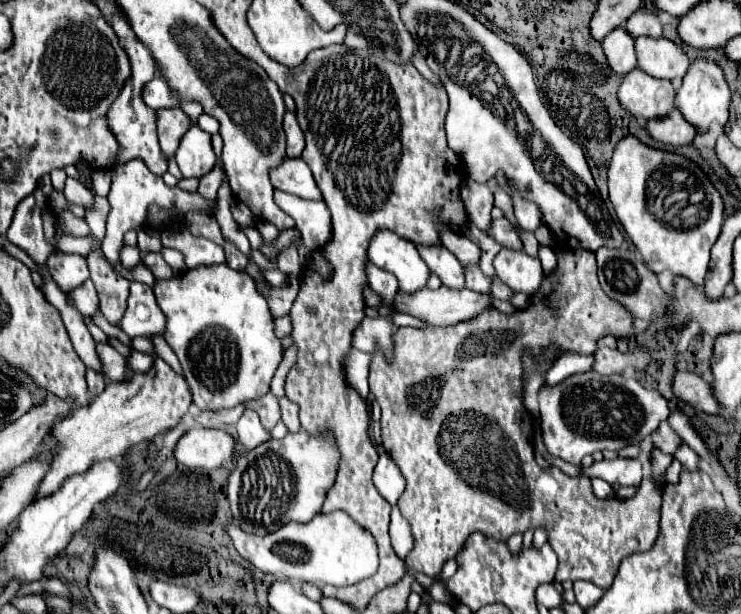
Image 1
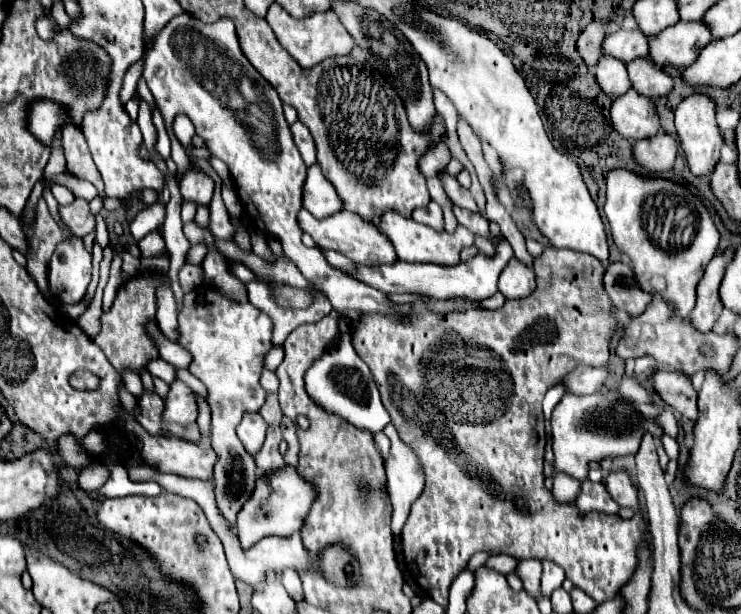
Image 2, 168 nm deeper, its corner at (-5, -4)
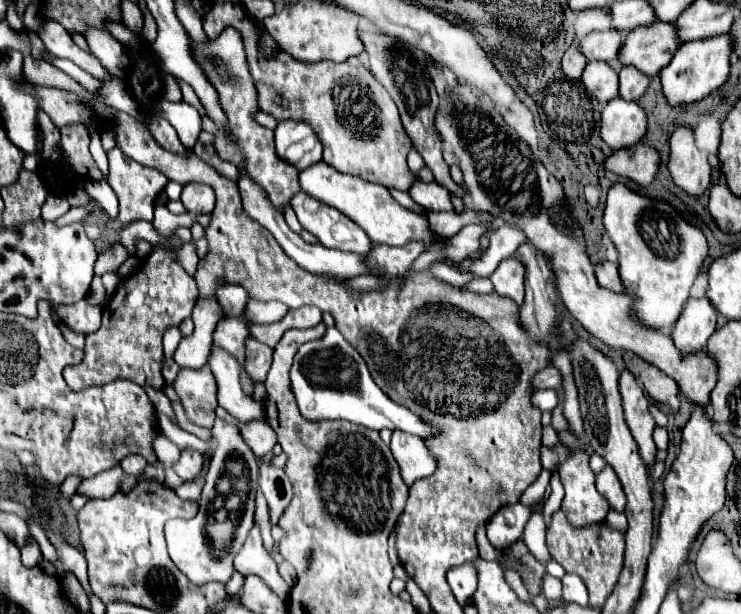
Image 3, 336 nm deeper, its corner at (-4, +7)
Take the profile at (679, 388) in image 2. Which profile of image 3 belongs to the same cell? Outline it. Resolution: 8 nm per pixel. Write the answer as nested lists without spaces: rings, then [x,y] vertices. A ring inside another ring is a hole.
[[[625,351],[623,353],[623,361],[627,365],[627,369],[635,375],[635,379],[643,385],[643,389],[647,391],[647,395],[659,403],[665,403],[669,395],[679,395],[677,393],[677,383],[669,381],[669,377],[665,377],[661,371],[653,369],[653,365],[649,365],[647,361],[641,361],[637,355]]]

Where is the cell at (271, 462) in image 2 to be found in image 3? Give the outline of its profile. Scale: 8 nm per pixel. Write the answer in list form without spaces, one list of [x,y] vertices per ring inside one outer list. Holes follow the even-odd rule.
[[[273,453],[265,455],[265,457],[259,461],[259,473],[261,473],[259,487],[263,489],[265,499],[267,499],[271,523],[277,525],[281,513],[287,509],[287,505],[289,505],[291,499],[293,499],[293,489],[291,489],[289,479],[285,477],[285,471],[269,465],[269,459],[271,459],[271,457],[273,457]]]

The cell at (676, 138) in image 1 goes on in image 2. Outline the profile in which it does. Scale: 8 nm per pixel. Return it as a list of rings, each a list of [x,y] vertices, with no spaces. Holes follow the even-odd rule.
[[[660,132],[652,138],[642,138],[634,144],[634,158],[642,164],[650,174],[658,174],[662,170],[670,170],[678,156],[678,140],[668,134]]]

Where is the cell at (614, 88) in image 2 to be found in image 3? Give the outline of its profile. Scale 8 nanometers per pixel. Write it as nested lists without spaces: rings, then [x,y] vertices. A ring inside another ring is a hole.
[[[605,61],[587,63],[581,81],[583,81],[585,89],[599,103],[607,103],[619,95],[617,93],[617,71],[609,69],[609,65]]]

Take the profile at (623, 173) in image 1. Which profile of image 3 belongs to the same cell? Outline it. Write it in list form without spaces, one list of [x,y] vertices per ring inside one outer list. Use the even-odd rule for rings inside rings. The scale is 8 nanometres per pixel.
[[[617,183],[609,189],[603,223],[611,241],[619,251],[619,277],[625,287],[625,293],[635,297],[633,301],[635,321],[639,321],[647,329],[669,331],[673,323],[679,319],[679,315],[683,313],[683,307],[689,299],[689,289],[703,265],[703,259],[707,257],[707,239],[701,229],[687,225],[679,214],[675,213],[674,222],[679,237],[679,251],[673,259],[657,257],[647,247],[647,243],[639,233],[639,219],[643,217],[643,211],[649,209],[653,209],[651,199],[633,193],[623,183]]]

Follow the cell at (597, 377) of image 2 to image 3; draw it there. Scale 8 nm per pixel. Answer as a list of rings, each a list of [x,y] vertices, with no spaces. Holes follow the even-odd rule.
[[[545,367],[531,379],[533,389],[561,389],[561,375],[557,375],[557,369]]]

